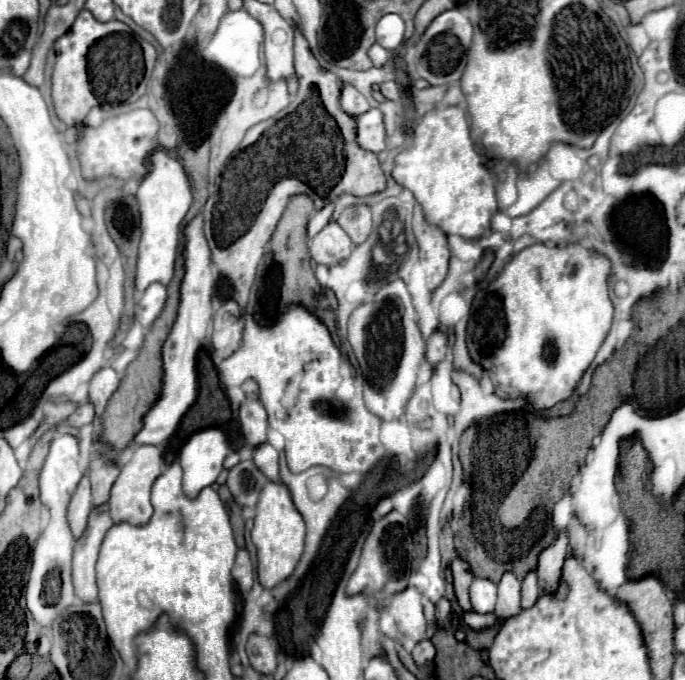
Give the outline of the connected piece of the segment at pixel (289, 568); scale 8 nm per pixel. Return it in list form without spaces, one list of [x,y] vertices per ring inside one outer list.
[[[268,482],[260,492],[252,528],[252,542],[256,546],[258,580],[262,586],[274,588],[278,582],[286,580],[294,572],[304,552],[304,520],[296,510],[288,488],[282,482]]]

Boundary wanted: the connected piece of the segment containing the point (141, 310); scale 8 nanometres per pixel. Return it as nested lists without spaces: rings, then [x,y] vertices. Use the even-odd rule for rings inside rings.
[[[160,284],[148,286],[148,290],[140,296],[136,304],[136,312],[134,312],[136,322],[140,322],[144,328],[152,326],[152,322],[160,316],[164,302],[166,302],[166,286]]]

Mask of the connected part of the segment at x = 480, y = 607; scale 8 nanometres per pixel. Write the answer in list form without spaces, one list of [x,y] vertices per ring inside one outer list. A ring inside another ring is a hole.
[[[476,578],[470,586],[470,602],[472,602],[472,612],[478,612],[478,614],[494,612],[496,584],[484,578]]]

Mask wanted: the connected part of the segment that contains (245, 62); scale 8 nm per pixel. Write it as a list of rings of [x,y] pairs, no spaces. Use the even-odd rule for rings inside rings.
[[[246,10],[228,12],[228,14],[220,20],[220,26],[218,26],[214,38],[204,46],[204,50],[202,50],[202,58],[208,60],[208,62],[212,62],[212,64],[216,64],[216,66],[220,66],[220,68],[224,68],[222,70],[226,70],[226,73],[229,73],[227,70],[234,72],[234,74],[236,74],[236,76],[233,77],[234,83],[234,78],[252,78],[252,74],[260,68],[260,44],[262,44],[262,42],[264,42],[264,28],[262,28],[262,24],[260,24],[256,18],[252,18]]]

